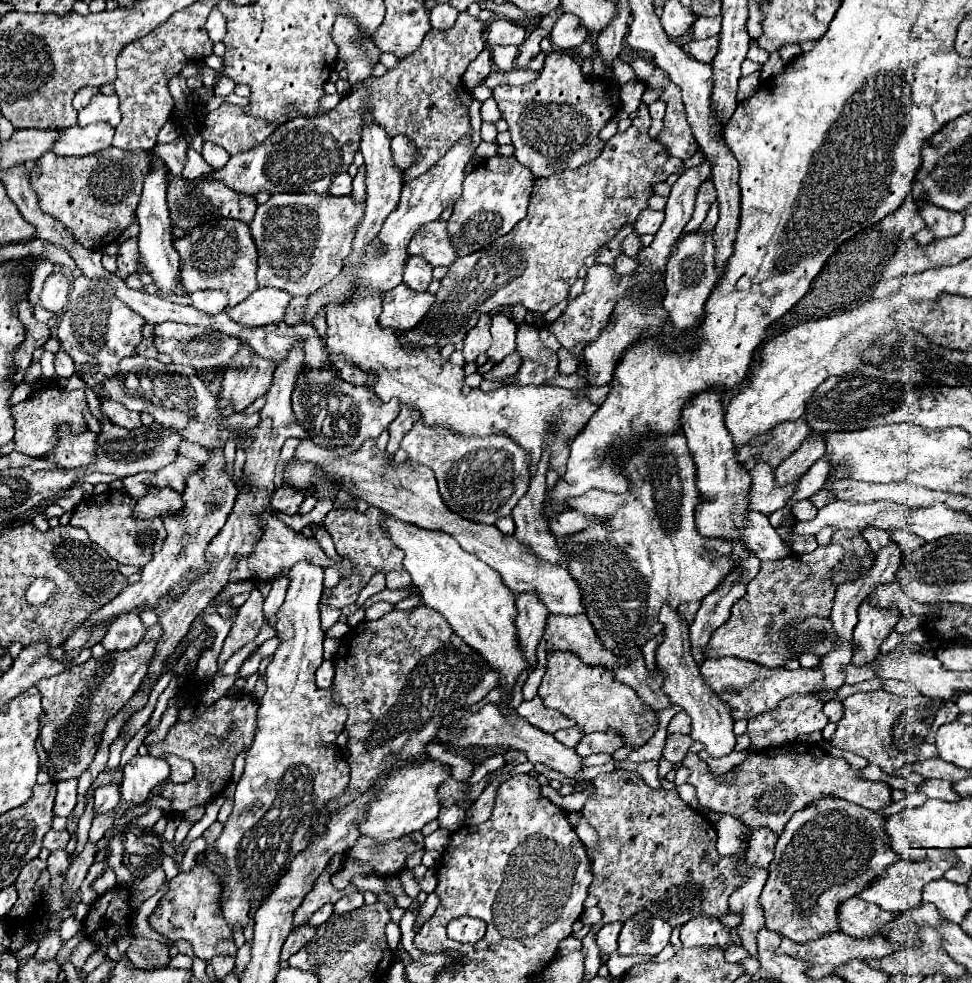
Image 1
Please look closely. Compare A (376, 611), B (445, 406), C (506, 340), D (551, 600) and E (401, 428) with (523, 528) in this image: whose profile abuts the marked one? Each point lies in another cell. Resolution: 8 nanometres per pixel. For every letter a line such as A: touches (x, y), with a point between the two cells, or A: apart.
A: apart
B: touches (549, 450)
C: apart
D: touches (534, 551)
E: apart

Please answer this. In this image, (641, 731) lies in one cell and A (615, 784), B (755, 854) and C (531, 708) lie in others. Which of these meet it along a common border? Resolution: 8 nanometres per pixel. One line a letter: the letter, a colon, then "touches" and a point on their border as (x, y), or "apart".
A: apart
B: apart
C: touches (557, 710)

